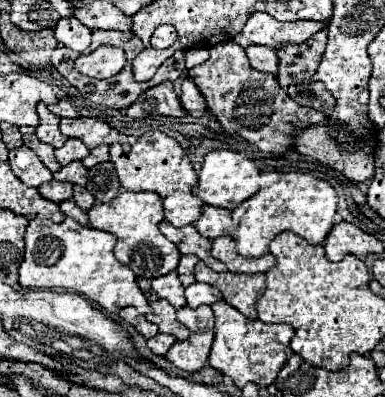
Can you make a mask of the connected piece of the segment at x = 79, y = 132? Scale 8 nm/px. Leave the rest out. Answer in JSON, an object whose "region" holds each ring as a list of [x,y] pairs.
{"region":[[[62,118],[60,120],[60,132],[68,138],[82,140],[88,148],[100,146],[100,144],[114,144],[120,142],[122,148],[128,152],[128,136],[110,128],[108,124],[100,122],[98,118]]]}

